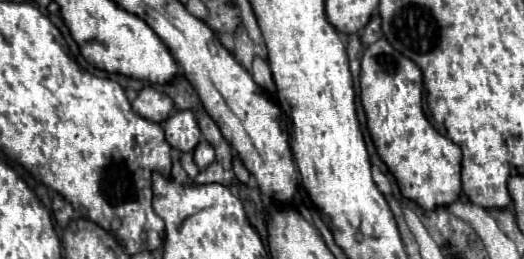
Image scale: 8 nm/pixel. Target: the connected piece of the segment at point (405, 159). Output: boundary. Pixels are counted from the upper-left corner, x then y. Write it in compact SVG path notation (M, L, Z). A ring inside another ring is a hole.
M385 38L367 46L361 58L361 102L367 114L367 126L381 160L395 176L399 190L405 198L417 202L423 210L437 210L449 206L459 198L461 192L461 148L449 138L441 136L431 122L425 118L421 108L423 98L423 74L419 66L397 52Z

